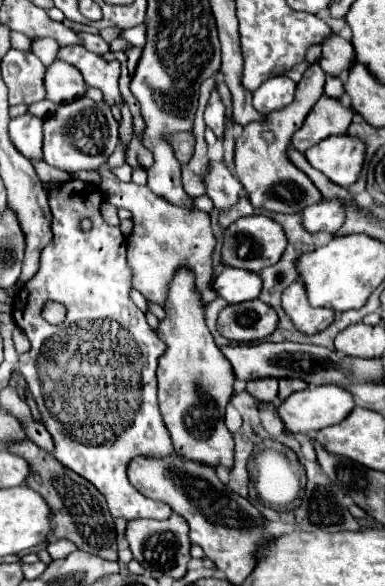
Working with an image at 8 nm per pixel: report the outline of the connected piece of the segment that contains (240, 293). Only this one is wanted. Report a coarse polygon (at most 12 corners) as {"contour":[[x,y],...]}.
{"contour":[[226,266],[214,280],[230,304],[258,298],[258,274]]}

